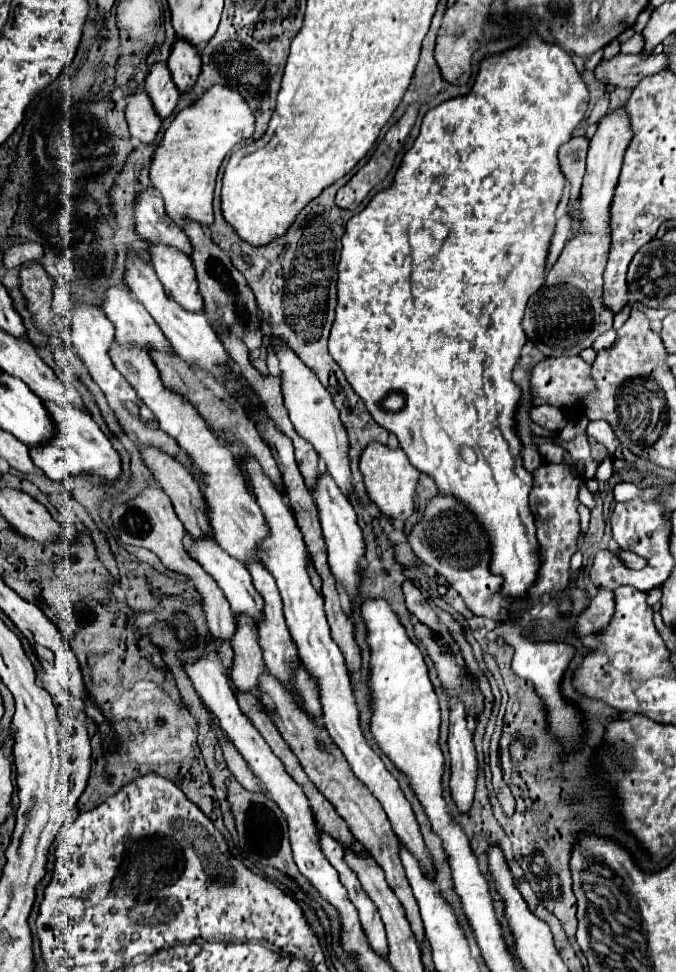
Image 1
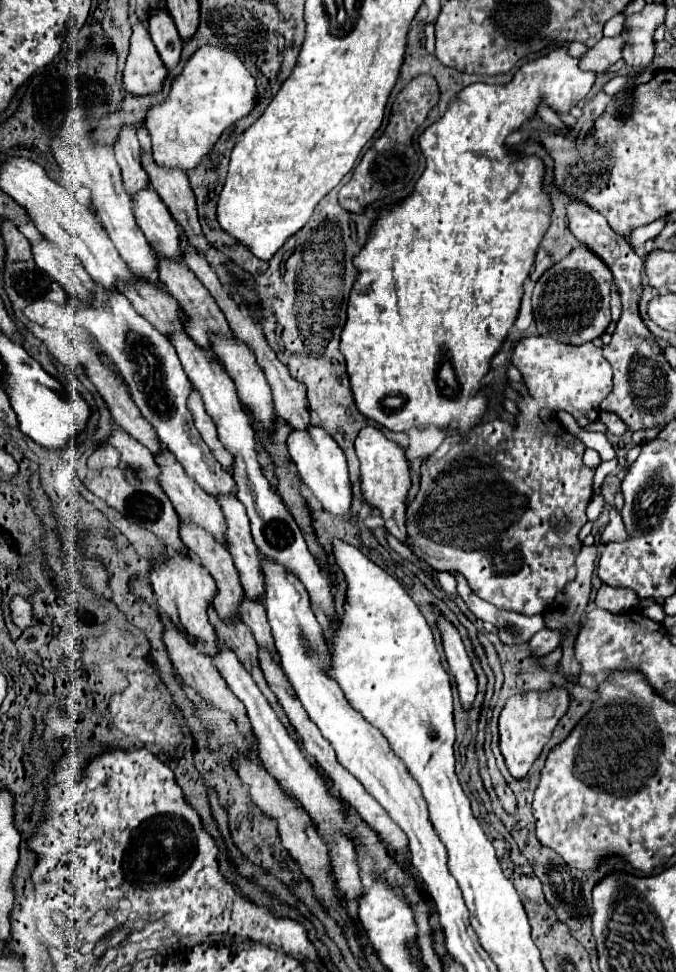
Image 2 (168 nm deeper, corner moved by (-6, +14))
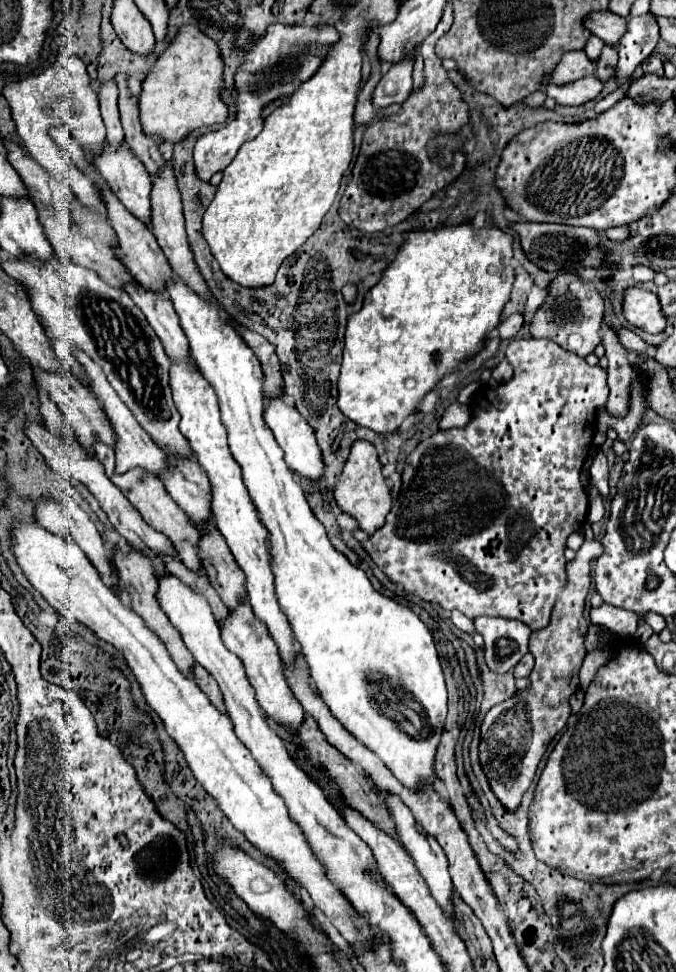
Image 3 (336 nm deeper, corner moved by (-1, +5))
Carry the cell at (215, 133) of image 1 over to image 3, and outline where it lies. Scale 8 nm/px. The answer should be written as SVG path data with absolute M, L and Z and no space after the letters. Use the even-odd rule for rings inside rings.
M183 26L143 82L139 100L143 134L161 142L181 144L195 130L225 124L229 118L229 106L221 98L225 88L223 68L225 60L219 46L199 28Z

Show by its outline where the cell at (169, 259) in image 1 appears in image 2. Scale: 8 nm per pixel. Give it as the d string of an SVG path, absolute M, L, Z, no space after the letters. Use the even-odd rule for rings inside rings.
M140 189L132 195L134 217L152 249L174 261L182 261L180 235L174 217L154 189Z

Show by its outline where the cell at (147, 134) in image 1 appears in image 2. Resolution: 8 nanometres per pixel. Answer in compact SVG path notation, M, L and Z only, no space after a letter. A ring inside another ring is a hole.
M142 19L132 23L130 53L124 67L124 89L136 95L156 95L166 77L164 63L152 45L148 25Z

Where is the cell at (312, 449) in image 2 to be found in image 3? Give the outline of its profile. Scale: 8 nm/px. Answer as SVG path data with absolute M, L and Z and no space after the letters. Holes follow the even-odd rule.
M267 398L265 400L265 422L267 426L273 430L277 444L283 448L285 452L285 462L291 468L291 472L295 472L301 478L307 478L311 484L317 484L323 476L325 476L325 462L315 438L315 430L311 430L311 424L295 410L289 408L283 398Z

